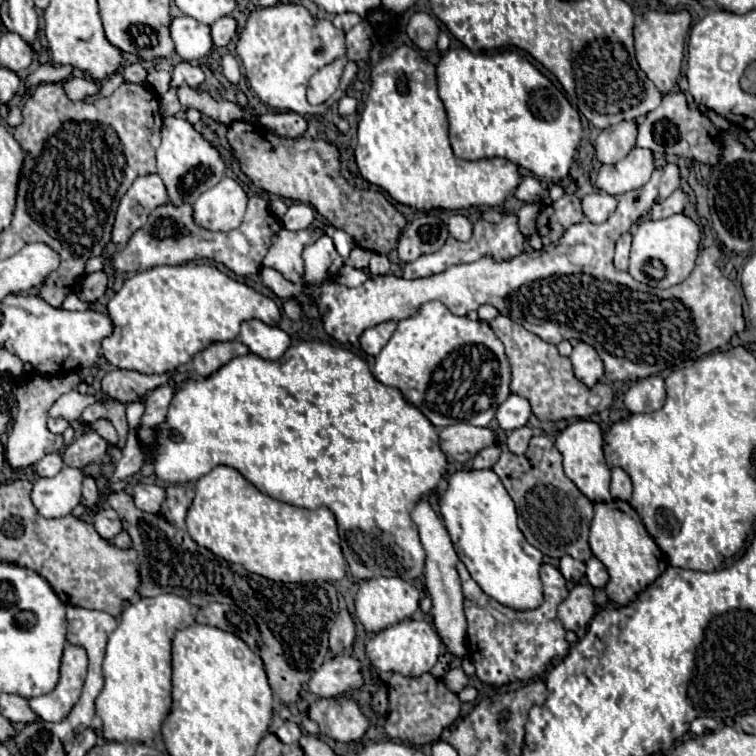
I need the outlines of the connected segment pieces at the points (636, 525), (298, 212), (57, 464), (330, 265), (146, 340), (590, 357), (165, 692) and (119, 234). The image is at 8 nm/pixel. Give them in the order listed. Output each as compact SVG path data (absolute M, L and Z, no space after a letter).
M624 500L594 504L594 520L590 524L590 548L610 574L604 590L608 598L618 604L630 604L668 566L664 552L650 538L634 508Z
M294 202L288 212L282 218L282 224L286 230L306 230L314 222L314 210L310 204Z
M48 454L36 462L36 474L38 476L56 476L62 466L64 466L64 462L62 462L60 454Z
M330 236L318 238L314 244L306 246L304 250L304 282L306 284L322 284L328 278L334 278L340 266L346 262L334 248Z
M182 264L182 266L154 266L128 278L122 288L108 302L108 316L112 320L112 334L102 340L104 358L124 370L142 374L166 374L192 360L192 356L212 342L236 340L244 320L258 318L266 324L278 324L280 310L268 296L230 278L210 264Z
M578 342L570 354L574 374L578 380L582 380L586 386L594 386L604 376L604 366L596 350L584 342Z
M162 594L130 602L118 628L110 634L102 664L104 688L96 698L96 714L102 718L102 736L114 742L148 742L160 732L170 710L170 644L174 632L196 622L198 606L182 596Z
M158 174L140 176L120 200L112 228L112 242L126 244L128 238L146 224L150 212L166 204L166 186Z

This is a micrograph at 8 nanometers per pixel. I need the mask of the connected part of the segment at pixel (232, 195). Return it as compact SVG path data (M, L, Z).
M226 176L194 202L194 220L208 230L234 230L242 222L246 202L244 188Z

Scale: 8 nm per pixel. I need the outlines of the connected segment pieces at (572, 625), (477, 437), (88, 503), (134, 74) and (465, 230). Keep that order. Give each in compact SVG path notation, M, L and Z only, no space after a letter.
M578 582L570 590L570 596L558 606L560 622L564 624L566 630L572 632L584 630L590 624L594 614L596 614L594 588L588 582Z
M454 424L446 426L440 432L442 452L460 464L474 458L482 448L496 444L494 432L490 428L478 428L472 424Z
M84 476L84 482L82 482L82 504L86 508L92 508L96 506L98 502L98 488L96 488L96 482L92 476Z
M130 64L122 72L124 72L124 80L132 84L142 84L146 78L146 70L140 64Z
M454 214L454 216L448 218L448 232L456 240L470 240L470 236L472 236L472 224L470 224L470 220L466 216Z

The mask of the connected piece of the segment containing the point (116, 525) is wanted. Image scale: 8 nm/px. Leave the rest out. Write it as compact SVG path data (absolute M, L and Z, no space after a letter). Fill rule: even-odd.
M104 508L104 510L96 512L96 516L94 516L94 528L96 528L96 532L104 540L110 540L110 538L114 538L122 530L122 522L120 522L118 514L112 508Z

